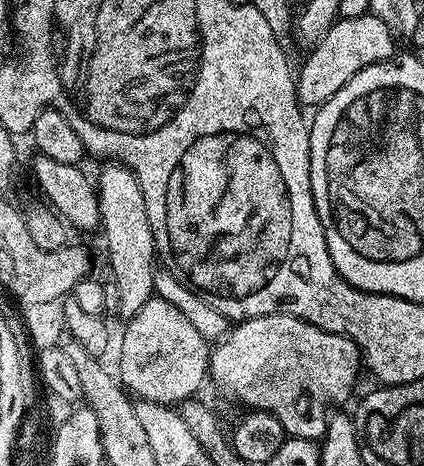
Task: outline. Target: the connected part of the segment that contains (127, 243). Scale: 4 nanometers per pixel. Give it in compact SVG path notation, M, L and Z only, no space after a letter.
M112 161L104 164L101 176L95 179L97 189L97 200L99 201L99 213L101 214L100 230L105 230L105 251L109 254L109 267L113 270L111 282L115 288L119 289L119 305L117 311L122 315L122 320L132 319L147 301L154 298L153 286L155 285L155 275L159 270L159 260L157 258L157 246L151 233L151 221L147 221L147 207L143 205L143 191L139 189L137 178L132 171L121 166L120 163Z

